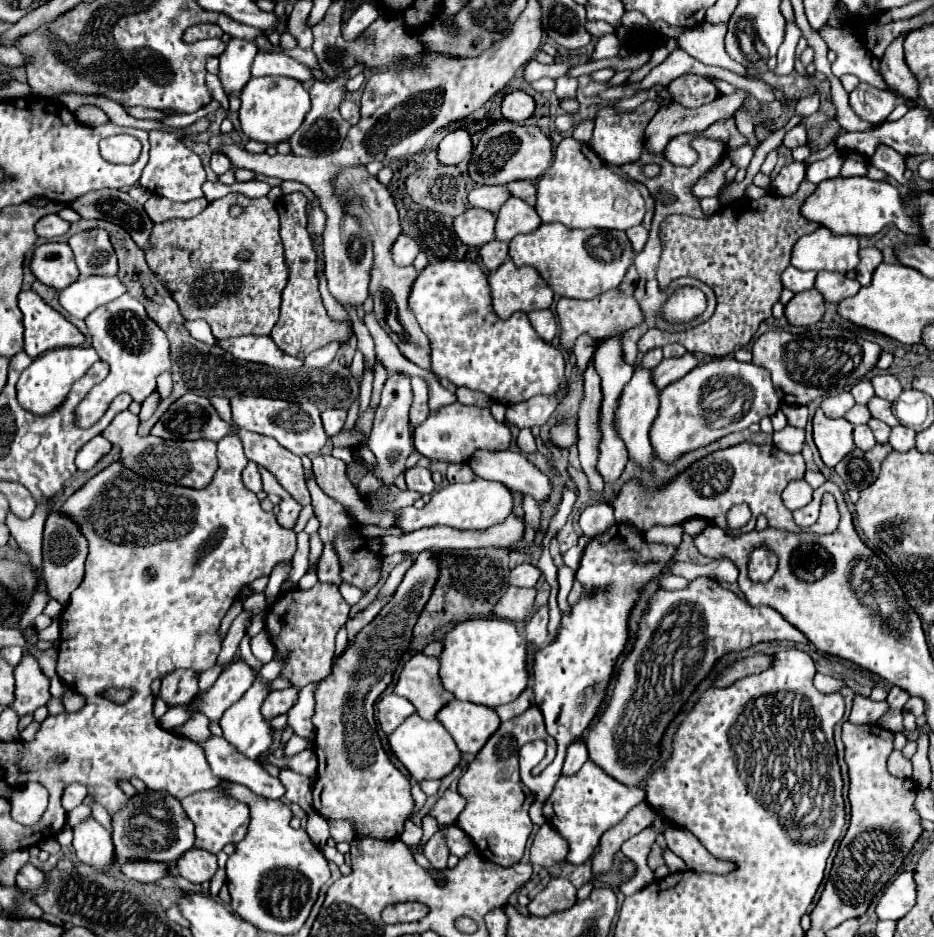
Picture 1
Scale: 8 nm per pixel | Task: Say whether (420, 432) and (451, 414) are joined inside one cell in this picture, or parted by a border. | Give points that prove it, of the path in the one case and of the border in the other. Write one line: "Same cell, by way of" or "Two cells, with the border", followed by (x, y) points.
Same cell, by way of (437, 425)

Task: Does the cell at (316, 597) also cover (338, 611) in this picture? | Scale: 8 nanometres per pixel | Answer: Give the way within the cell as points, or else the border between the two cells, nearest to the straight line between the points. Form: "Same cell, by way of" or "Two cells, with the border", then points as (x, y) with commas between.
Same cell, by way of (328, 600)

